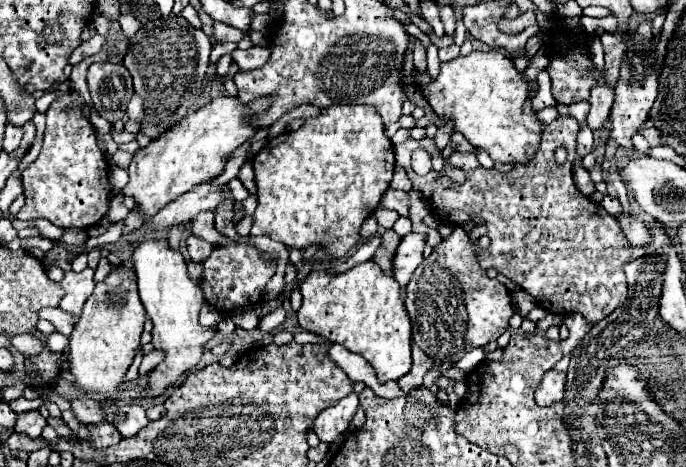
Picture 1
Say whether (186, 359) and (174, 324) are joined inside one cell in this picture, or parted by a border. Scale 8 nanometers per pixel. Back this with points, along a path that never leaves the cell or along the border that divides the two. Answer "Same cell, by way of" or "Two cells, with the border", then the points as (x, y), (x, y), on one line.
Same cell, by way of (179, 342)

